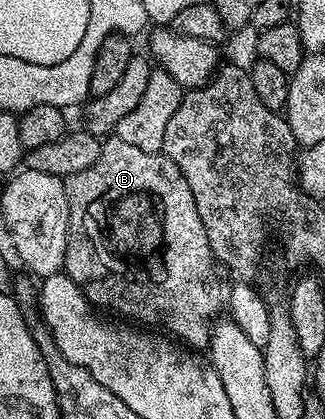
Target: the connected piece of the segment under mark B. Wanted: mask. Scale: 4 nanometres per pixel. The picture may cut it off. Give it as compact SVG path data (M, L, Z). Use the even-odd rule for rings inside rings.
M110 136L103 141L96 164L76 172L65 183L70 231L64 273L79 286L90 305L115 310L126 320L135 318L159 326L187 347L209 347L218 309L224 306L224 286L222 290L214 271L216 259L208 244L208 232L204 232L204 220L196 212L192 188L188 188L188 180L184 180L174 161L163 153L144 152Z

